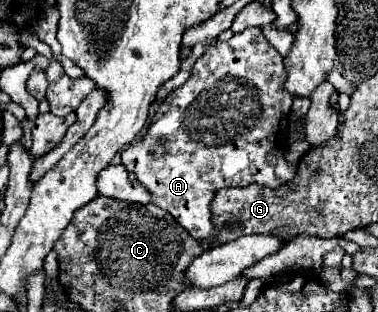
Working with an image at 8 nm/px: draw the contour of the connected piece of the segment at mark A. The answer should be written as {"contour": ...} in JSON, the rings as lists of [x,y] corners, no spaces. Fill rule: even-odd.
{"contour":[[[259,27],[235,33],[229,41],[215,41],[197,59],[191,77],[171,91],[159,105],[153,125],[147,129],[143,139],[133,141],[121,151],[121,163],[155,195],[155,205],[169,211],[197,241],[207,239],[211,235],[209,203],[217,189],[245,187],[251,183],[279,187],[295,177],[295,167],[285,161],[285,123],[293,97],[285,93],[283,83],[283,57],[265,39]]]}

